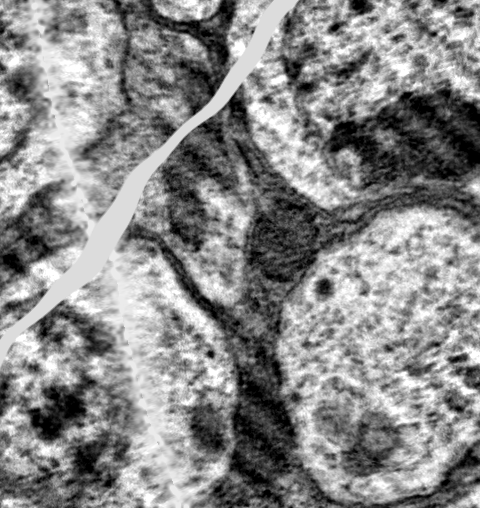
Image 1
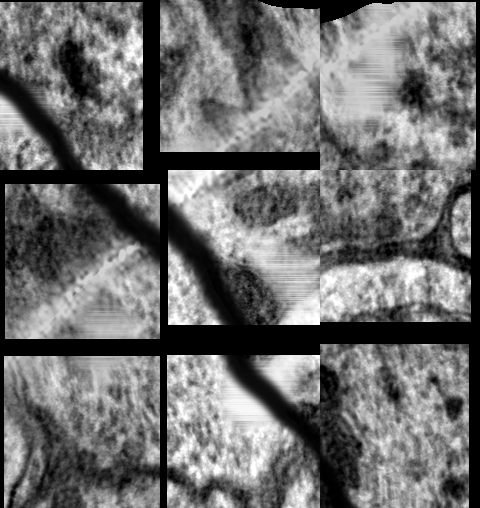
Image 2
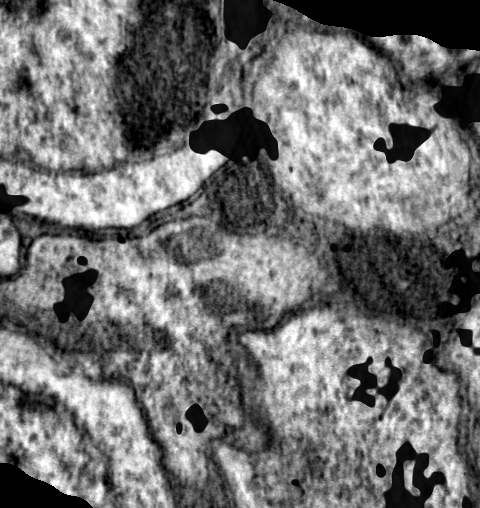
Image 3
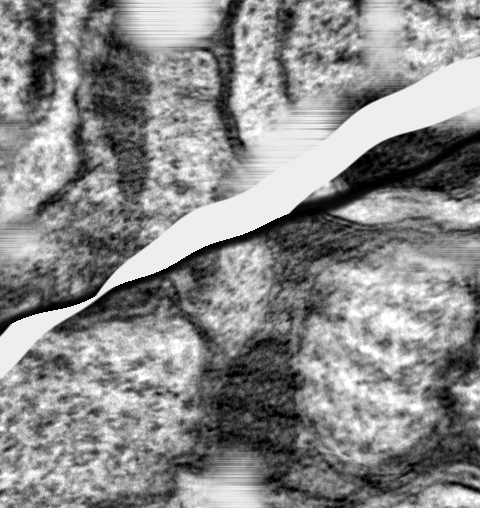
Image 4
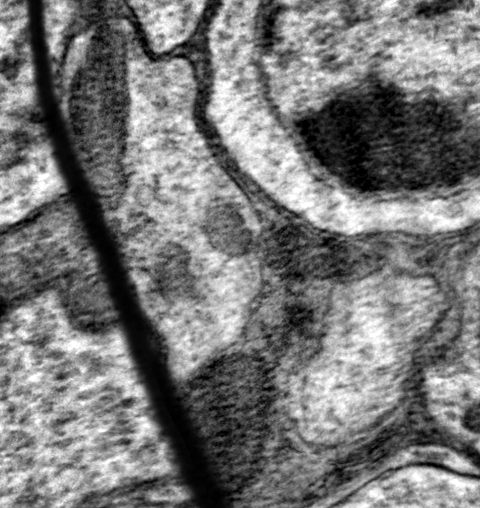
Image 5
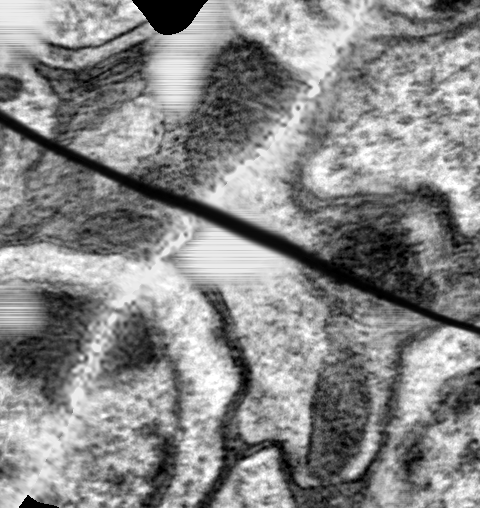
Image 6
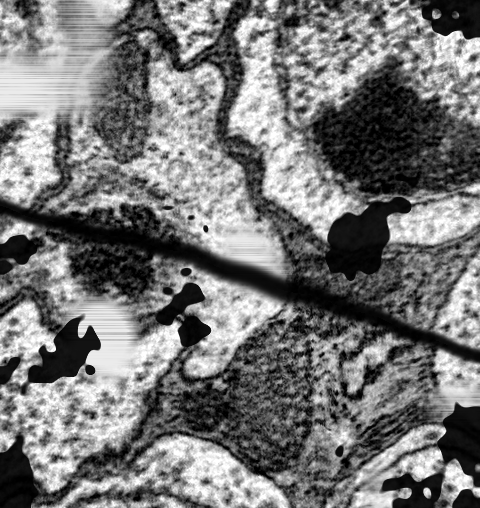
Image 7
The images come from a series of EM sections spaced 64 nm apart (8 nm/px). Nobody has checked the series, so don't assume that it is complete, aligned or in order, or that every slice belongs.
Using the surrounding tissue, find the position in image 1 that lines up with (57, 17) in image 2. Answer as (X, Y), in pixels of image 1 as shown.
(12, 441)

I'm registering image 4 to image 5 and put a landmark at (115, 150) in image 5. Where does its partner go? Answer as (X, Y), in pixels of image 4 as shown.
(137, 136)

